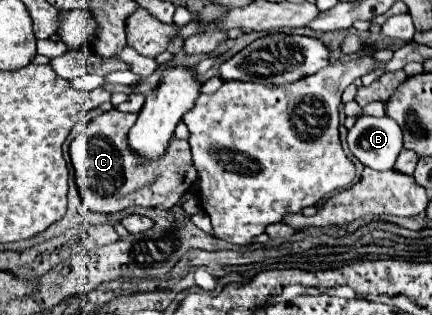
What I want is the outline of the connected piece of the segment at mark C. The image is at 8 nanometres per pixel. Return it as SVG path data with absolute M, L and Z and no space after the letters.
M111 108L109 112L93 118L87 124L85 132L69 144L69 156L77 172L79 194L91 212L113 214L129 206L171 208L181 202L183 194L187 194L197 180L197 170L193 168L187 140L173 136L165 154L157 160L145 162L139 154L135 154L127 142L127 134L133 128L135 120L137 114Z

